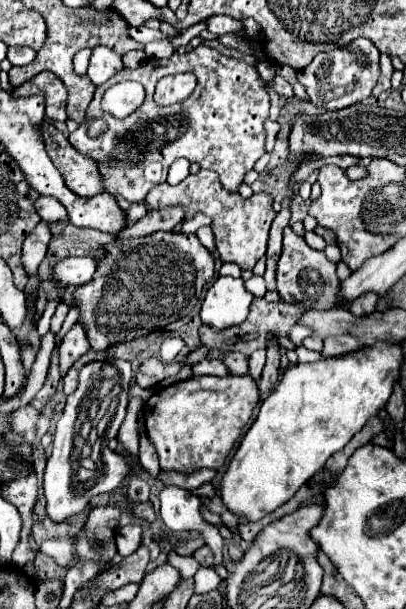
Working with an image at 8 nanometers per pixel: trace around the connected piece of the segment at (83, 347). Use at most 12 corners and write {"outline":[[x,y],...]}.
{"outline":[[82,323],[62,339],[62,375],[88,351],[90,343]]}

